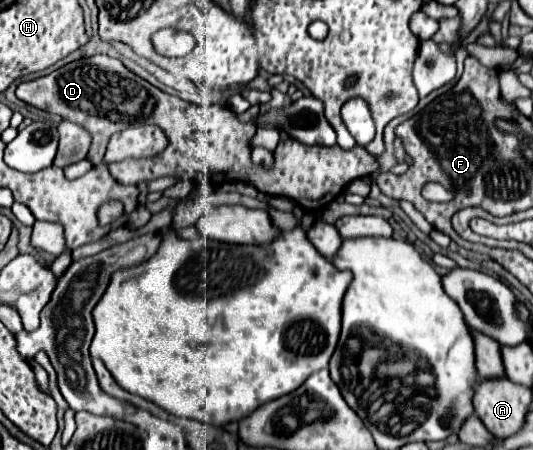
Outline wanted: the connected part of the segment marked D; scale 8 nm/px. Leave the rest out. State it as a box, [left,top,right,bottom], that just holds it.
[17,54,379,210]

